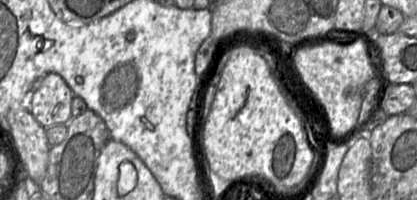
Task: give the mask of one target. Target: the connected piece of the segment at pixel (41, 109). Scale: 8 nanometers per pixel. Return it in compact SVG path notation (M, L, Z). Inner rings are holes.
M55 73L46 74L40 87L28 98L28 109L44 128L68 124L72 118L71 102L74 93L64 78Z

